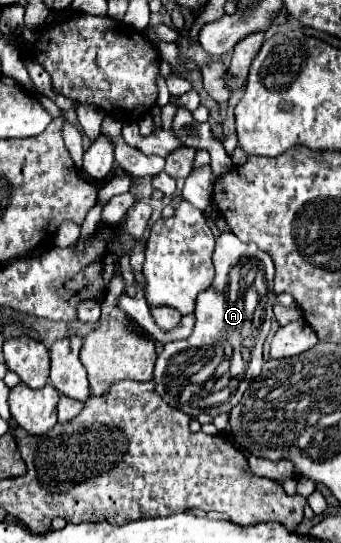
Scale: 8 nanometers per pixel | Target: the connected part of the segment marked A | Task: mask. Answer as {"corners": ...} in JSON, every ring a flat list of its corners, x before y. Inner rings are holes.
{"corners":[[223,232,217,238,213,264,215,280,197,296,195,328,191,336,165,344,153,370,153,380,157,384,155,392,169,406,183,410,189,416,201,412,217,416,229,412,239,402,251,384,251,378,257,378,261,372,263,342,273,320,271,280,275,268,269,254,261,252,255,244,241,242,233,232],[211,360,219,364,213,366,209,378,199,378,199,370,209,370,211,366,207,364]]}

